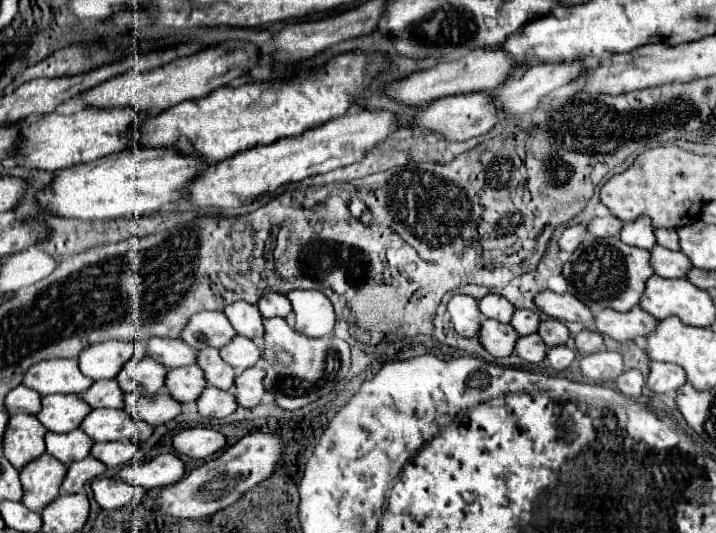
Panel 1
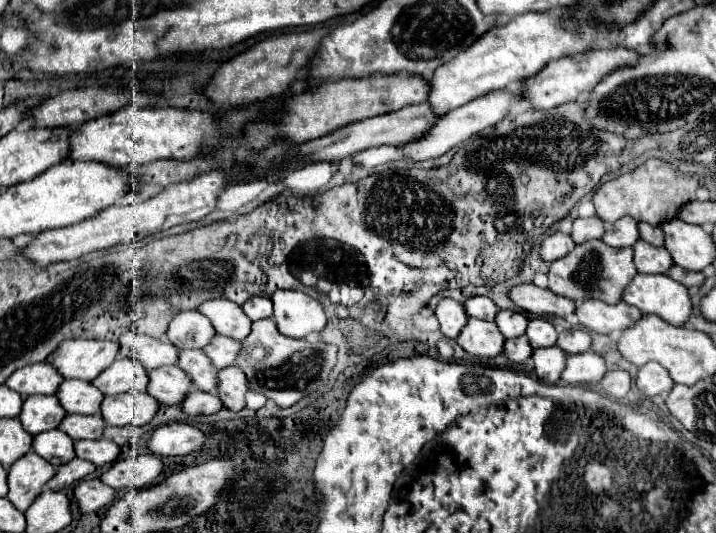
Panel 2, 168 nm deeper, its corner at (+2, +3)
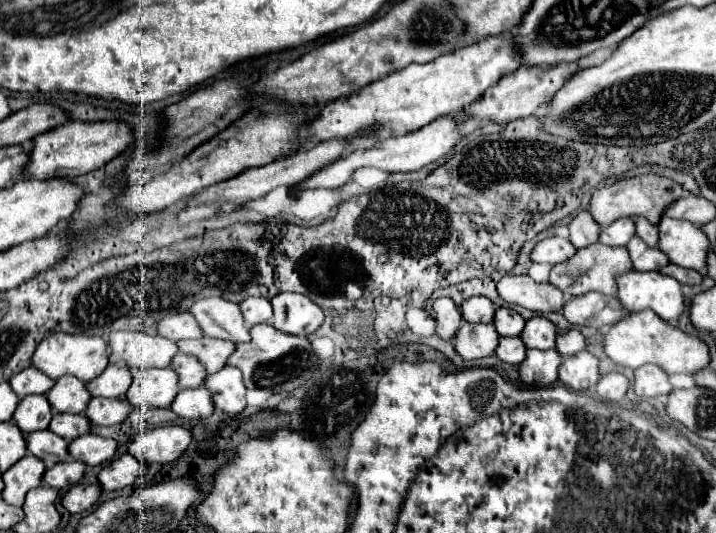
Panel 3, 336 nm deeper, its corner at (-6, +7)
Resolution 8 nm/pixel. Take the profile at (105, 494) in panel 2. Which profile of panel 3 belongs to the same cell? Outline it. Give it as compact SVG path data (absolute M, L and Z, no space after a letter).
M72 485L62 497L62 505L72 515L84 513L94 507L98 495L100 495L100 485Z

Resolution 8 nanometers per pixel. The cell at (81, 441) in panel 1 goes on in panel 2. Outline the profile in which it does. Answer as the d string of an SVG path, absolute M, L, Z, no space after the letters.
M60 429L54 431L44 431L34 435L32 449L50 461L54 467L60 467L76 457L74 453L74 439L66 437L66 433L60 433Z

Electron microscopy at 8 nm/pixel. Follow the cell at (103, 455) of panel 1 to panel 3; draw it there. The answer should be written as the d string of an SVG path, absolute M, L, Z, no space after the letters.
M94 433L76 437L74 441L68 443L68 455L90 467L112 461L114 453L116 453L116 441L94 435Z

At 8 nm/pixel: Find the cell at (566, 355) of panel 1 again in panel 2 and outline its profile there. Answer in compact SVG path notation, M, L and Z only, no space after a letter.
M552 345L536 349L532 359L534 359L534 371L544 383L558 383L568 355L558 345Z

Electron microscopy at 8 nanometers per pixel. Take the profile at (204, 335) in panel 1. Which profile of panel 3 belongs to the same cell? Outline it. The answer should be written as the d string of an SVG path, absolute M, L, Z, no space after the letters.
M184 311L184 313L176 313L176 315L166 315L158 323L158 335L164 335L166 339L172 339L172 341L200 339L202 329L198 327L196 319L188 311Z

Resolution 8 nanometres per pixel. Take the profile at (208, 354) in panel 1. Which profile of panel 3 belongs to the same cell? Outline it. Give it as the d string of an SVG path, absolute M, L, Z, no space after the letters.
M176 353L172 357L170 369L176 371L180 389L194 389L194 387L204 385L206 371L204 371L204 367L200 365L200 361L196 357L190 357L190 355L184 355L184 353Z

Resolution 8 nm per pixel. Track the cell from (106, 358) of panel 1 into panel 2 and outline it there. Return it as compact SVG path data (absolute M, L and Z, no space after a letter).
M70 339L64 341L48 361L66 377L94 381L118 355L120 345L116 341L98 339Z

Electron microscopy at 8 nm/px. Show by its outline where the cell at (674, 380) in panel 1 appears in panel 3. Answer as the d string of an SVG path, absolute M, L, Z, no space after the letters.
M642 365L634 371L634 393L638 397L656 397L668 395L672 385L668 383L668 375L656 365Z

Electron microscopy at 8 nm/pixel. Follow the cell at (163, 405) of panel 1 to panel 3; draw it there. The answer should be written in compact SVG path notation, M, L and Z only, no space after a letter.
M90 399L84 415L88 415L90 425L118 425L122 423L128 413L132 411L132 405L126 399Z

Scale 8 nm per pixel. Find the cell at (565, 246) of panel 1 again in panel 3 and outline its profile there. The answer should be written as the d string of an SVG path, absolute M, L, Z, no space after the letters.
M550 237L550 239L544 239L544 241L536 243L536 247L530 253L530 259L532 259L532 263L556 265L556 263L562 263L562 261L570 259L574 255L572 249L574 249L574 245L568 239Z

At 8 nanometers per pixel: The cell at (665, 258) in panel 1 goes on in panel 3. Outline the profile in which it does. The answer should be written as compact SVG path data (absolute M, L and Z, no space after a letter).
M632 237L626 249L636 271L658 271L660 267L668 265L668 257L658 247L648 247L640 237Z

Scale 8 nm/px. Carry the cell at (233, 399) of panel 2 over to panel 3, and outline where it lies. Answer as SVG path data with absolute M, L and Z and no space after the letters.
M224 367L218 373L208 375L204 387L212 393L214 407L228 415L236 415L246 407L246 387L242 383L242 373L236 367Z

